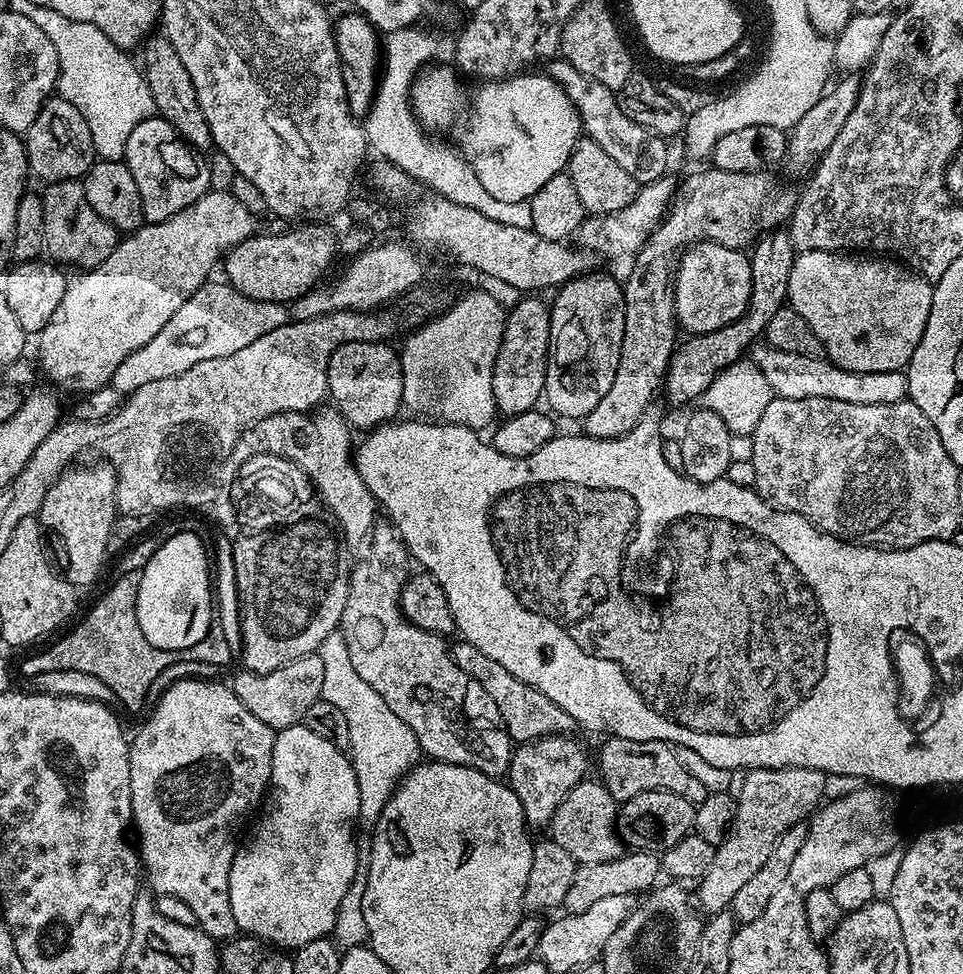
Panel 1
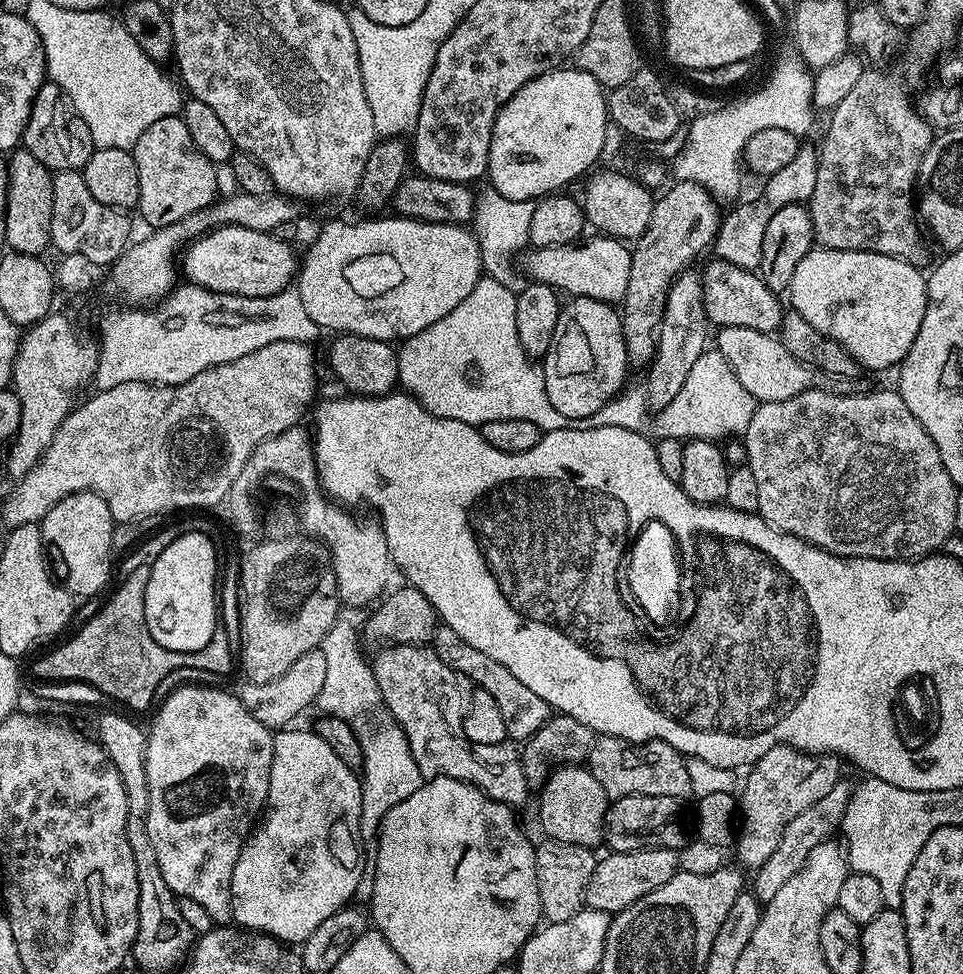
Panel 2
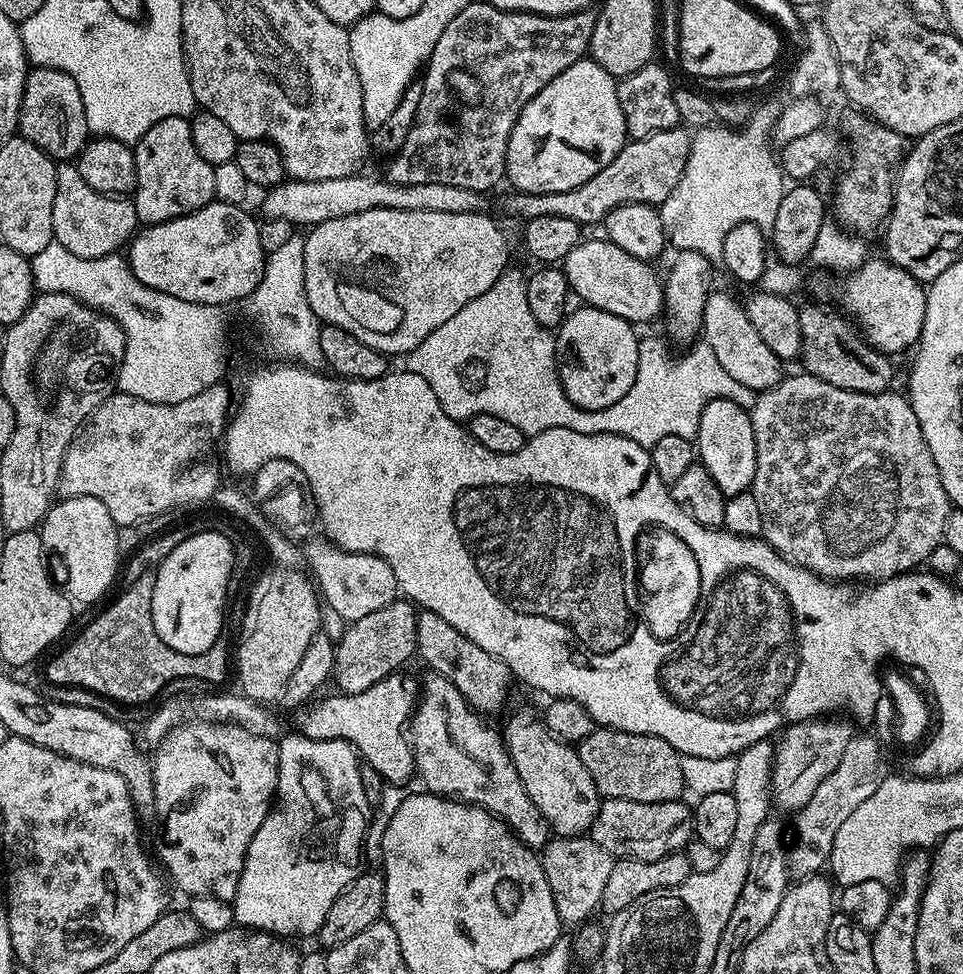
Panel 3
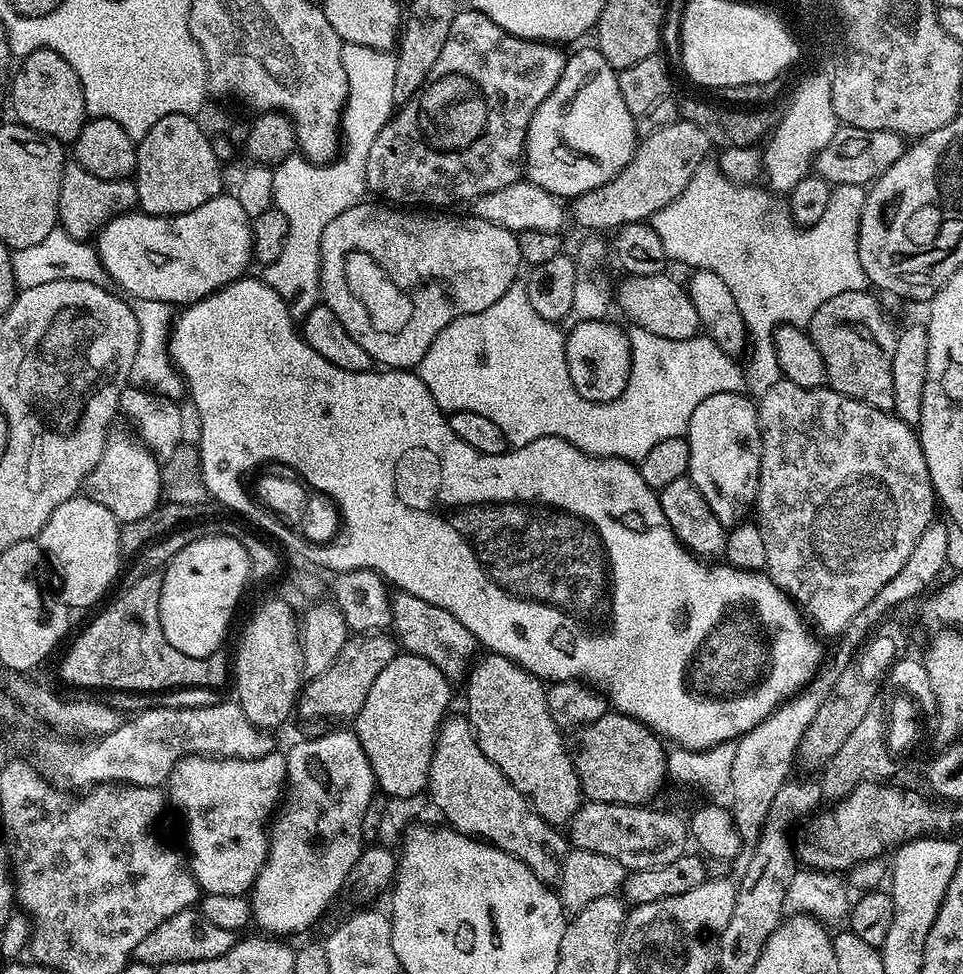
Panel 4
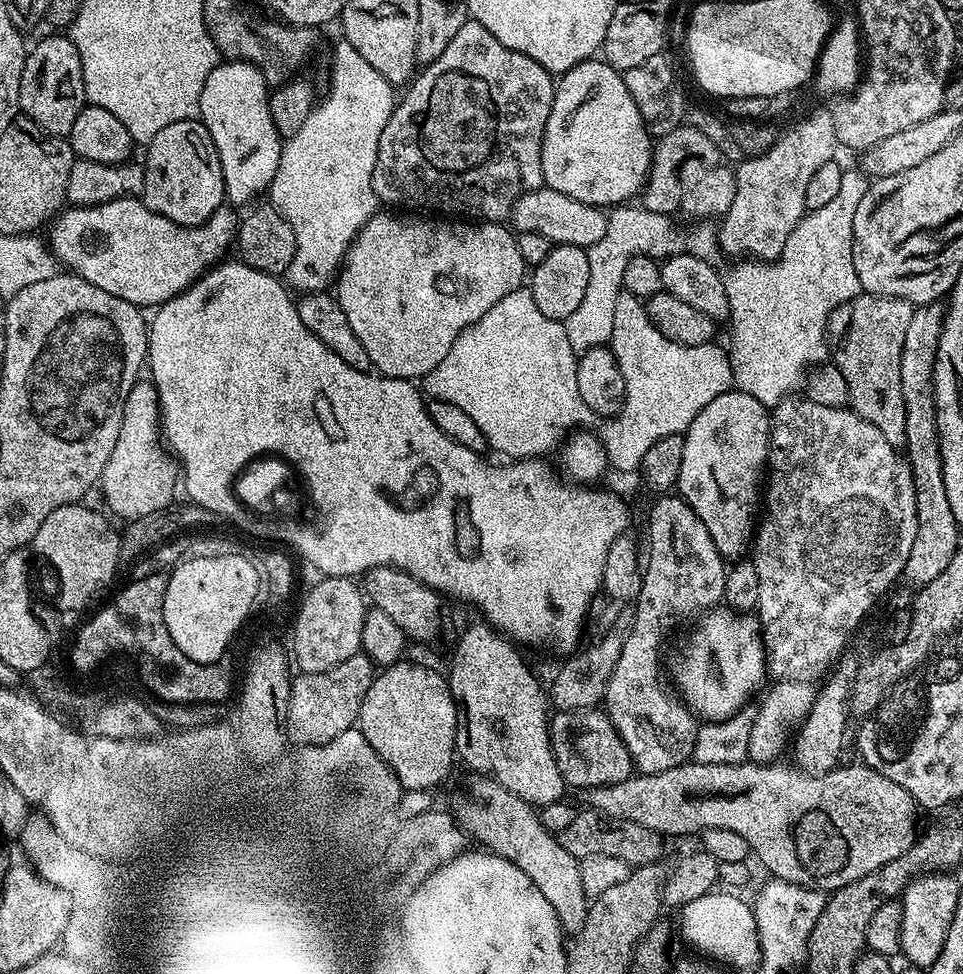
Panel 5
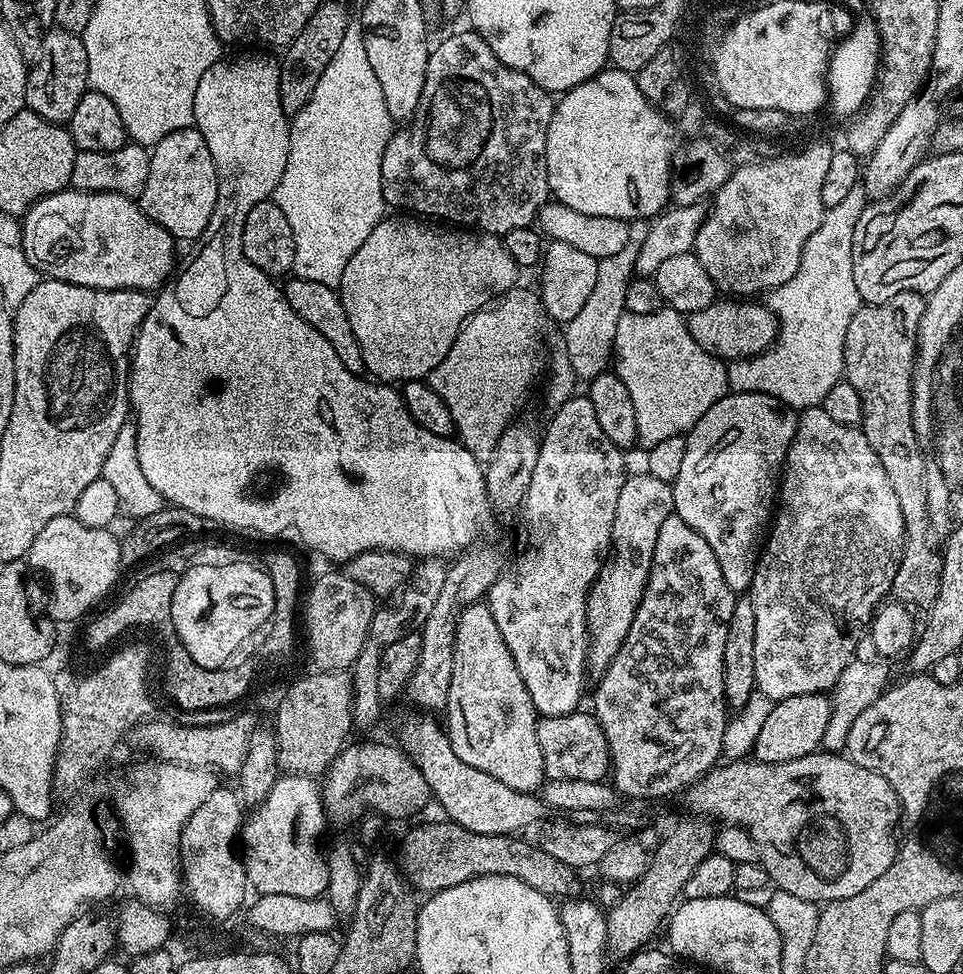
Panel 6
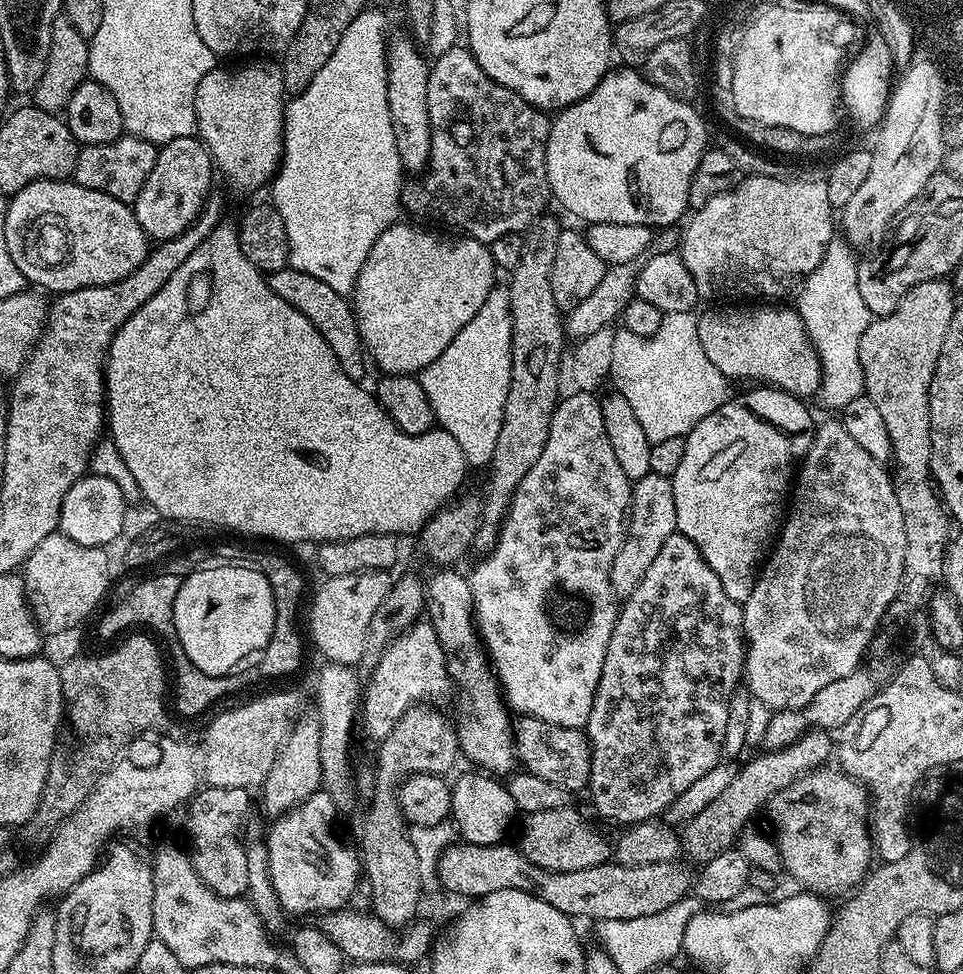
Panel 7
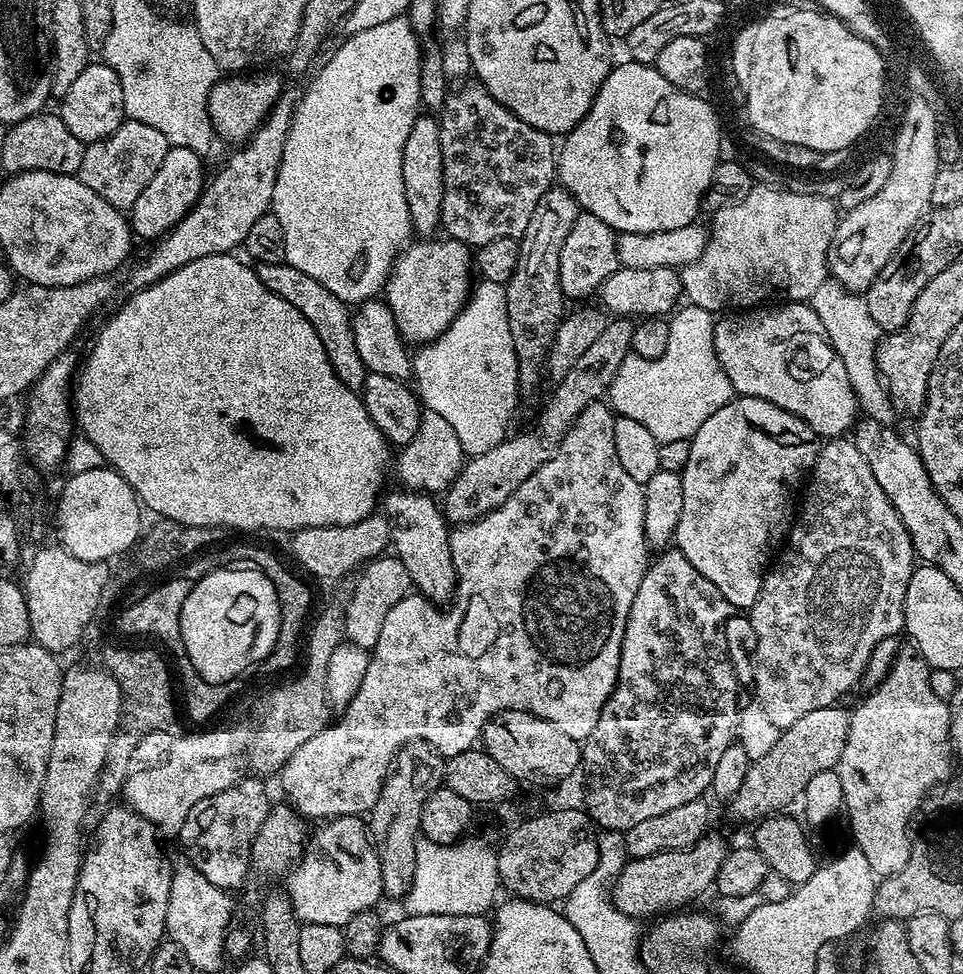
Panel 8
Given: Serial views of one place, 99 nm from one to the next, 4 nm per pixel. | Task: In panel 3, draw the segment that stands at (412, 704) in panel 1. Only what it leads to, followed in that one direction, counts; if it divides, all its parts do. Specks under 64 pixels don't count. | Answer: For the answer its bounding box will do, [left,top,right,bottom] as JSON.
[410,671,550,850]

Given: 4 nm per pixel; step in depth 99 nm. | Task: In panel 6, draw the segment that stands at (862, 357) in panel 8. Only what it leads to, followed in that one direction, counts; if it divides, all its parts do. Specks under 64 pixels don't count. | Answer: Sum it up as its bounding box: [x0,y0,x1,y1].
[727,183,865,410]

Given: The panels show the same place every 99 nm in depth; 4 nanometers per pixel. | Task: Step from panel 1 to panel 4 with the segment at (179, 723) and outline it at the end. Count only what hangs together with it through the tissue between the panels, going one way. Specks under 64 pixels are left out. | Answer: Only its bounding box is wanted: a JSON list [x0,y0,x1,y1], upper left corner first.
[166,750,288,894]

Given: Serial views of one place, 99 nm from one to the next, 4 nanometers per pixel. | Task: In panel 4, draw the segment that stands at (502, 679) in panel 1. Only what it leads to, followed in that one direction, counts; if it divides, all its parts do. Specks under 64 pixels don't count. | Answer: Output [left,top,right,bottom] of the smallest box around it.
[391,591,478,682]

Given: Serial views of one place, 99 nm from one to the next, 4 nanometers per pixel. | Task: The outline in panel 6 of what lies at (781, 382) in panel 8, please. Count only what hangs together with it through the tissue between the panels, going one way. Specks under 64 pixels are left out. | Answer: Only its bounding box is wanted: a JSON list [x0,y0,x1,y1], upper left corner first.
[687,298,780,362]

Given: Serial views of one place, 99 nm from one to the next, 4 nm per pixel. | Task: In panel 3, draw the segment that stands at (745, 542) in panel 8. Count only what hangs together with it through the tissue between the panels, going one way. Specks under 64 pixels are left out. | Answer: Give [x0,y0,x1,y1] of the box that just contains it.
[694,398,756,498]

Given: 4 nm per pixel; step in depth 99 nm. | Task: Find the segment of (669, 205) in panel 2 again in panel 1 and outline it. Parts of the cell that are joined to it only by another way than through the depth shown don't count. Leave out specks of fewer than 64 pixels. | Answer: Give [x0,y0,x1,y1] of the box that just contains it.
[582,166,797,440]

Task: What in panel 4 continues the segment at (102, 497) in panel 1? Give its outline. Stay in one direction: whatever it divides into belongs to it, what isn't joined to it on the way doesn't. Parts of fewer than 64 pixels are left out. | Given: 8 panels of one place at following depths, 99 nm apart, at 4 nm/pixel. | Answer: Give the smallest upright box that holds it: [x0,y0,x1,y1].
[38,494,122,609]

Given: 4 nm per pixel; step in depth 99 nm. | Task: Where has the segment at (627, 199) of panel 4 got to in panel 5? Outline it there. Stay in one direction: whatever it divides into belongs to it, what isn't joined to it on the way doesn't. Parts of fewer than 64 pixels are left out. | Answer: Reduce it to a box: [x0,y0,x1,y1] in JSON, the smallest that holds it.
[642,122,722,216]

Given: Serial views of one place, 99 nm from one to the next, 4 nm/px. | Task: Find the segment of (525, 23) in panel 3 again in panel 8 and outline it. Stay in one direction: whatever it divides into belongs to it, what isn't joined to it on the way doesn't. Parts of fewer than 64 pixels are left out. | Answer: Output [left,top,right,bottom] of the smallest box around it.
[438,83,557,246]

